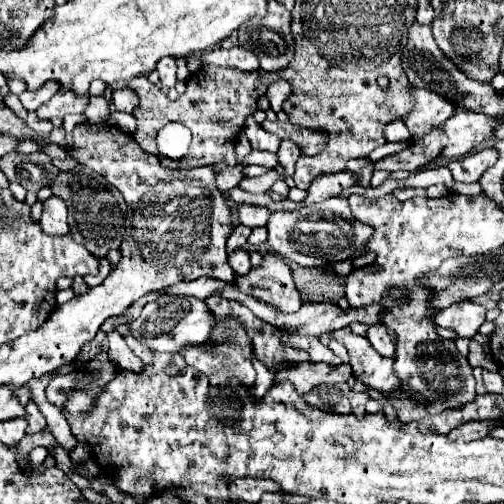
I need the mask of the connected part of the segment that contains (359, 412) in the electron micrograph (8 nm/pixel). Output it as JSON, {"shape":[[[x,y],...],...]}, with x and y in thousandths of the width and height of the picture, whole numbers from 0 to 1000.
{"shape":[[[698,776],[692,792],[698,808],[698,819],[704,819],[702,823],[708,829],[718,831],[724,815],[724,804],[734,792],[732,782],[728,778]]]}

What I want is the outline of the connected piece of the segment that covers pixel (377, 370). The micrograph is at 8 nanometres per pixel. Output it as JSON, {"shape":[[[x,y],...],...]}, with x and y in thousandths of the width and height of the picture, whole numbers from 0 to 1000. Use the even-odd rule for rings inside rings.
{"shape":[[[692,651],[669,655],[657,663],[669,679],[677,679],[696,710],[696,730],[704,754],[728,762],[740,774],[760,782],[776,782],[796,774],[796,758],[780,738],[780,710],[760,710],[744,690],[736,690],[728,671],[704,667]]]}

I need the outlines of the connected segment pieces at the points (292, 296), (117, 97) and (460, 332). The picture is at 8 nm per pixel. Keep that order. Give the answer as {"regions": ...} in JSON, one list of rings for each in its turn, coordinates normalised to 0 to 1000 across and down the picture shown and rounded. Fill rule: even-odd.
{"regions":[[[[546,504],[522,508],[522,528],[502,532],[490,548],[470,548],[470,571],[554,619],[589,619],[597,611],[581,540],[573,524]]],[[[244,171],[244,175],[228,175],[224,179],[224,202],[228,202],[228,214],[236,222],[264,222],[272,202],[276,202],[276,194],[268,190],[268,183],[260,175]]],[[[915,599],[915,603],[899,603],[883,615],[875,615],[863,627],[863,643],[875,651],[891,651],[907,663],[907,671],[938,671],[954,643],[962,639],[962,611],[938,599]]]]}

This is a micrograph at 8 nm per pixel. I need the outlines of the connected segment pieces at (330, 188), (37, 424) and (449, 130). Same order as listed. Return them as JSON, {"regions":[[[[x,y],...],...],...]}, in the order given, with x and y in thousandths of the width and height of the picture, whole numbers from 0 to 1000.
{"regions":[[[[692,337],[669,341],[669,345],[629,349],[629,353],[621,357],[621,365],[613,369],[609,389],[605,389],[605,397],[597,401],[597,409],[633,405],[633,401],[641,401],[641,397],[677,389],[677,381],[681,381],[685,373],[696,373],[696,369],[712,369],[712,345],[692,341]]],[[[58,794],[58,802],[50,806],[54,821],[50,821],[50,833],[58,837],[58,849],[54,849],[54,861],[73,861],[81,857],[93,841],[89,841],[89,825],[77,817],[73,802],[65,794]]],[[[911,218],[887,246],[879,250],[883,266],[891,270],[891,290],[883,294],[883,306],[891,313],[915,313],[946,298],[958,282],[970,282],[982,274],[982,254],[986,254],[982,234]]]]}

